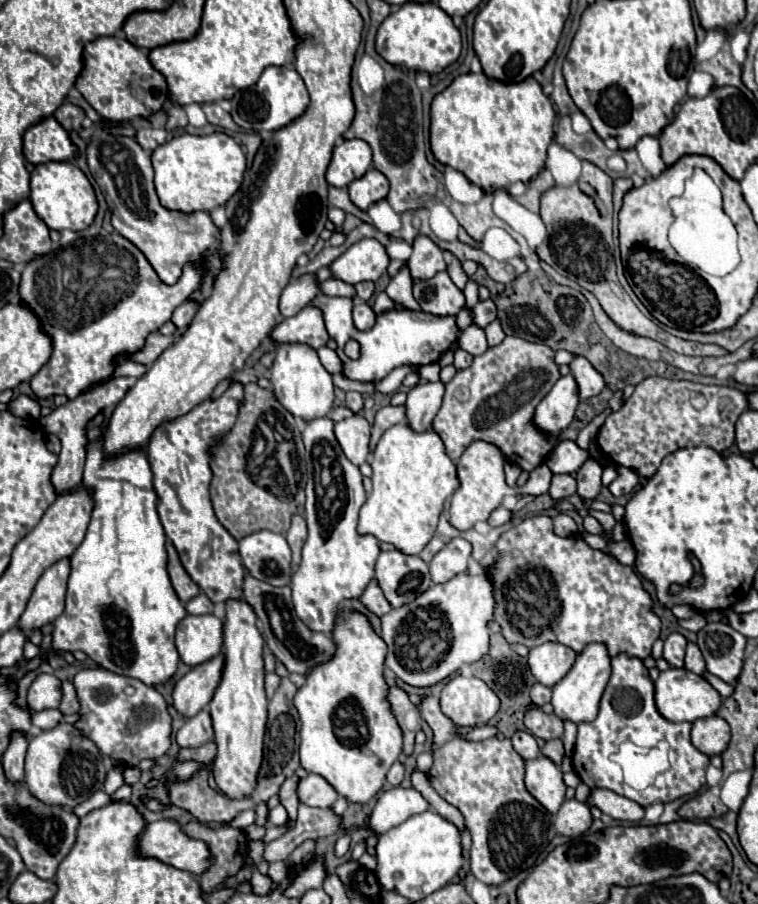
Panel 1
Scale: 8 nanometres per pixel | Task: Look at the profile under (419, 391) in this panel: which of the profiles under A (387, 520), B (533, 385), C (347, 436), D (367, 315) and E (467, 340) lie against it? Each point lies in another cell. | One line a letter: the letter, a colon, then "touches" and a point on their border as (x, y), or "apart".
A: touches (414, 429)
B: touches (438, 410)
C: apart
D: apart
E: apart

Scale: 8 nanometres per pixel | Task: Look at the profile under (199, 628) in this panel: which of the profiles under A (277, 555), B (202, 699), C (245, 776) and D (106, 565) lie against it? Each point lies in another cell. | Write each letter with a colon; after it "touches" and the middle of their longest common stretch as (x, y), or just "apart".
A: apart
B: touches (206, 661)
C: touches (222, 640)
D: touches (174, 634)

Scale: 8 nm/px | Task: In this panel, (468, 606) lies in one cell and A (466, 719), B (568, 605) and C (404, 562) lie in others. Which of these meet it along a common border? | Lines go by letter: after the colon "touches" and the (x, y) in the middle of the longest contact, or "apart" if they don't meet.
A: touches (448, 678)
B: touches (493, 590)
C: touches (413, 599)

